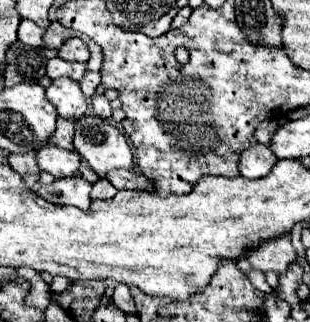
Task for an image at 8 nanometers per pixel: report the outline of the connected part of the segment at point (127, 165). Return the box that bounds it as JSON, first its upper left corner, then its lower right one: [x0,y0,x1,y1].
[73,114,135,178]

